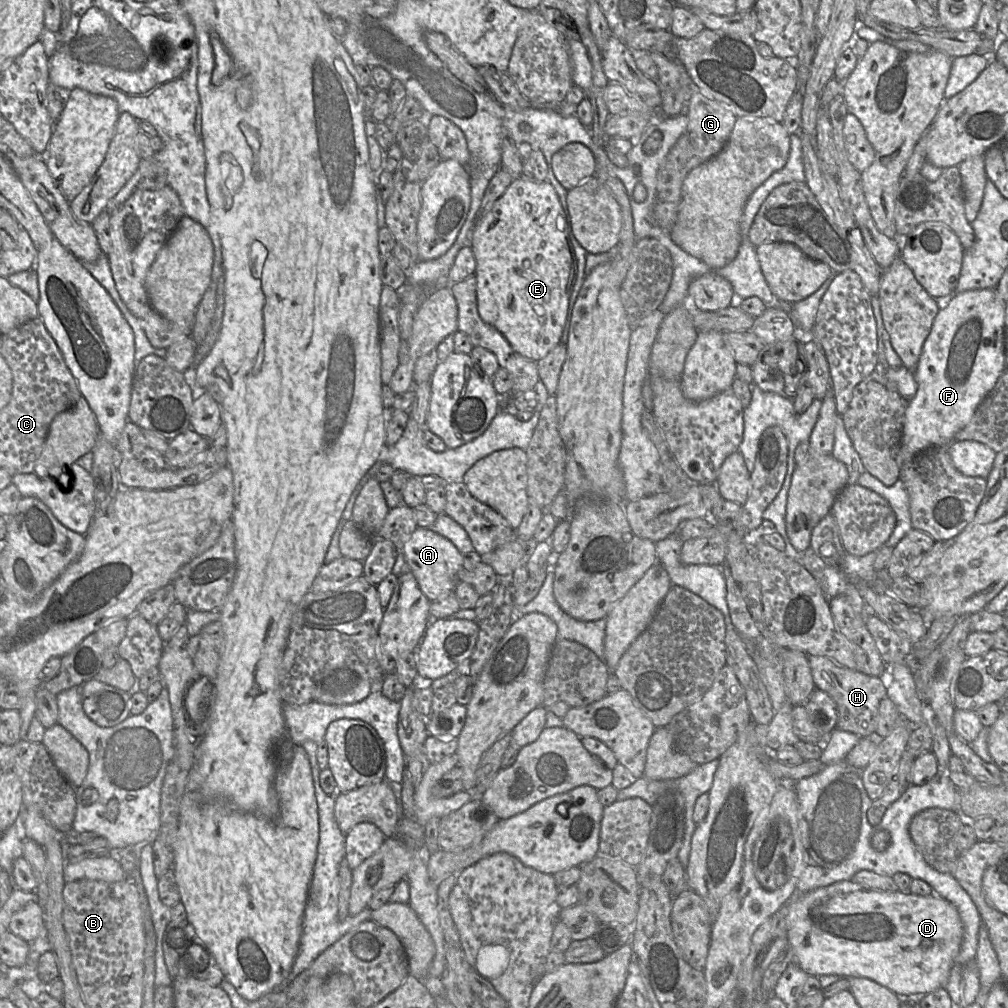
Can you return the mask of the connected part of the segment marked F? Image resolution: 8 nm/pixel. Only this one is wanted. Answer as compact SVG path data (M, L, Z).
M996 287L953 293L947 306L939 309L913 370L917 392L905 412L897 453L899 468L923 451L948 447L994 388L1006 368L1004 319L1005 302Z

